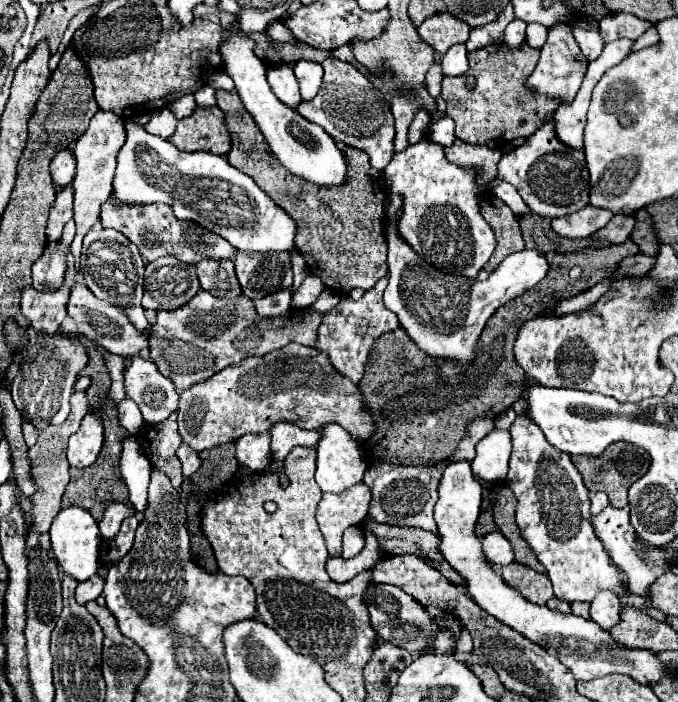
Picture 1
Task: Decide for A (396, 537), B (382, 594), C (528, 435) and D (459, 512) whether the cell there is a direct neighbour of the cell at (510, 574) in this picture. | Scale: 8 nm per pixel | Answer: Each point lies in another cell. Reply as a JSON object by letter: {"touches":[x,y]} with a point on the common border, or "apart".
{"A":"apart","B":"apart","C":{"touches":[550,582]},"D":{"touches":[517,590]}}

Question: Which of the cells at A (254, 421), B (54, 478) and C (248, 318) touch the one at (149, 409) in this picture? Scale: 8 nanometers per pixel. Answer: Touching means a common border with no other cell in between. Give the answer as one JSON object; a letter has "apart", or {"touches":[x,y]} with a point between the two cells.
{"A":{"touches":[178,401]},"B":"apart","C":{"touches":[164,375]}}

